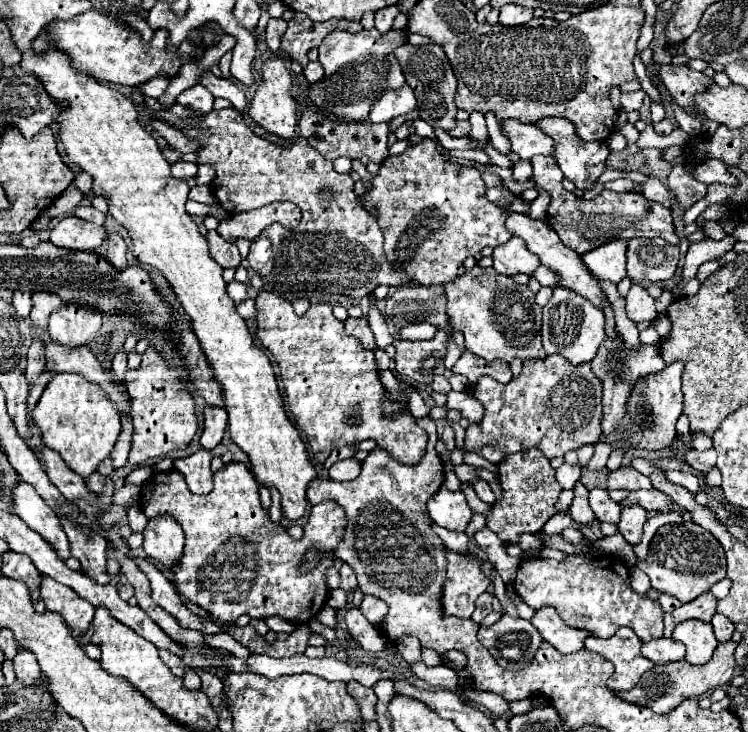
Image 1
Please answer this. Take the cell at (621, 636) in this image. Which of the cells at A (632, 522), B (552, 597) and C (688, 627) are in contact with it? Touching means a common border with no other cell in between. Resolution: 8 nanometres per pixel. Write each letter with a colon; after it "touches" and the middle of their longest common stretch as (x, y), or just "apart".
A: apart
B: touches (616, 631)
C: apart

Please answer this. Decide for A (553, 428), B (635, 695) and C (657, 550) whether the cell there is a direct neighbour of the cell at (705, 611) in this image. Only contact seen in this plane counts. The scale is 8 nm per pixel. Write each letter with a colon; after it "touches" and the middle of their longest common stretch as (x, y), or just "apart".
A: apart
B: apart
C: touches (696, 597)

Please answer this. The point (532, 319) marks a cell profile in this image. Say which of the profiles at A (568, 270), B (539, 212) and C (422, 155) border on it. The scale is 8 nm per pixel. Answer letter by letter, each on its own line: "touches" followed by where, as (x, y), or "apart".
A: apart
B: apart
C: touches (450, 281)

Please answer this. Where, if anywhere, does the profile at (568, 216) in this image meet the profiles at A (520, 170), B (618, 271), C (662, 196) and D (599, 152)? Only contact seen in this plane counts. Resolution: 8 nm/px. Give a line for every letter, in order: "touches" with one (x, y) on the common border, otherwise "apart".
A: touches (532, 168)
B: touches (604, 243)
C: touches (655, 201)
D: touches (558, 166)

